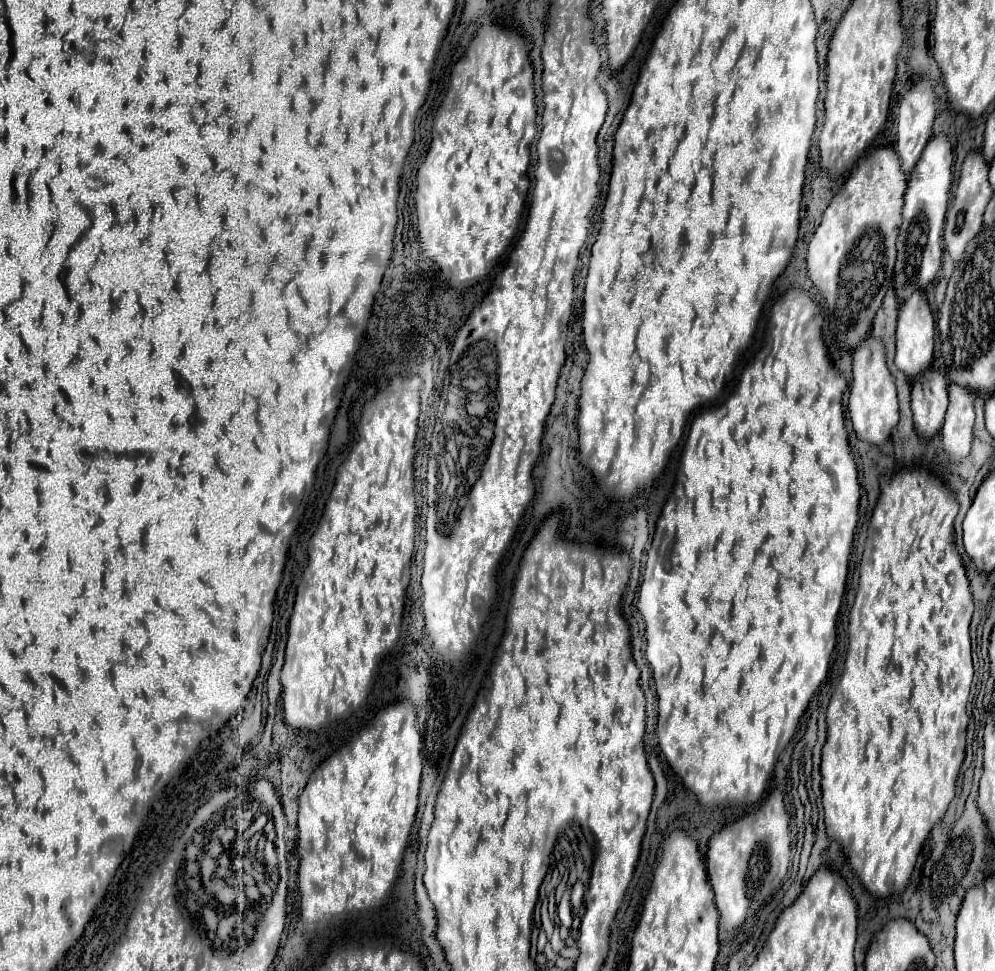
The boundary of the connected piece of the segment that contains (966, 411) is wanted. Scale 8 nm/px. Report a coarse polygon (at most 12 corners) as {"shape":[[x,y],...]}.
{"shape":[[949,384],[941,428],[951,462],[963,460],[973,442],[975,394]]}

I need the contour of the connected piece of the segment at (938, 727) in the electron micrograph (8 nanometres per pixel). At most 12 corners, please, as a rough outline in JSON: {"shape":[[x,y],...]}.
{"shape":[[881,478],[821,762],[829,838],[905,890],[965,758],[955,492]]}

